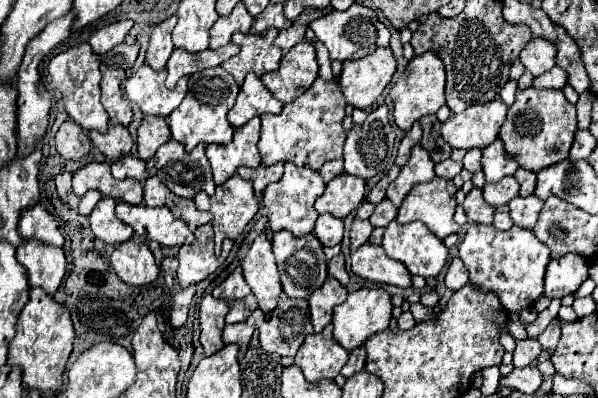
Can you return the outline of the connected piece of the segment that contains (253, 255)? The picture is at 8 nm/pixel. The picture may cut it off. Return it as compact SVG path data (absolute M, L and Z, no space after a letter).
M259 234L255 238L247 256L243 258L241 268L247 284L251 286L251 292L259 302L259 308L263 312L271 312L277 306L277 300L281 294L281 282L279 282L277 264L271 252L271 242L267 240L265 234Z

